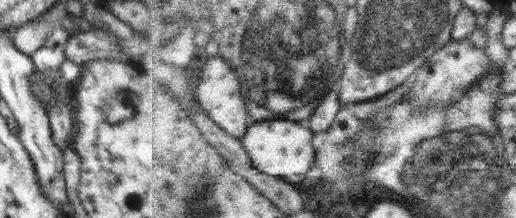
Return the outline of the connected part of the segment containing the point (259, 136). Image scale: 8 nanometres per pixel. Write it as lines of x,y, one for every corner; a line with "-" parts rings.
267,119
257,122
250,126
243,143
259,170
273,176
282,176
298,186
308,182
307,174
311,172
313,162
318,156
315,134
311,126
290,119

